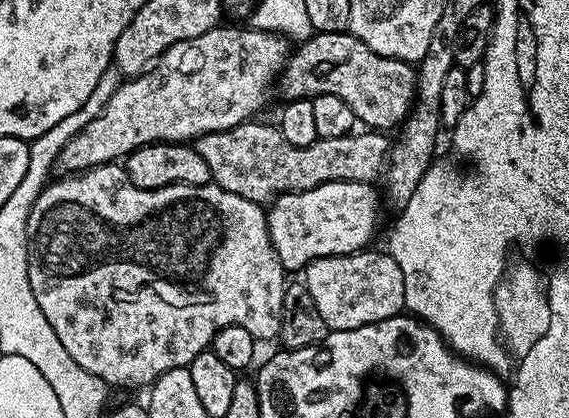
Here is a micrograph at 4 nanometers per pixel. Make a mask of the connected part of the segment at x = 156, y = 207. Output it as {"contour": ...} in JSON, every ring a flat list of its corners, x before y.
{"contour":[[109,164,96,166,92,170,64,176,61,182,53,181,44,187,38,196,34,208,28,217,28,271,30,272,30,288,34,288,34,300,38,300,38,308,50,320,50,328,58,332,58,340,62,340,62,348,74,356,74,361,86,372,98,376,109,387,144,386,151,387,156,379,161,378,179,366,187,368,203,350,211,347,214,336,227,326,241,326,258,340,275,339,282,324,282,308,284,307,284,287,286,271,278,260,276,249,272,247,266,210,261,203,251,202,234,192,226,192,226,188,215,184,195,186,194,184,170,184,166,188,138,188,128,178,123,165]]}

